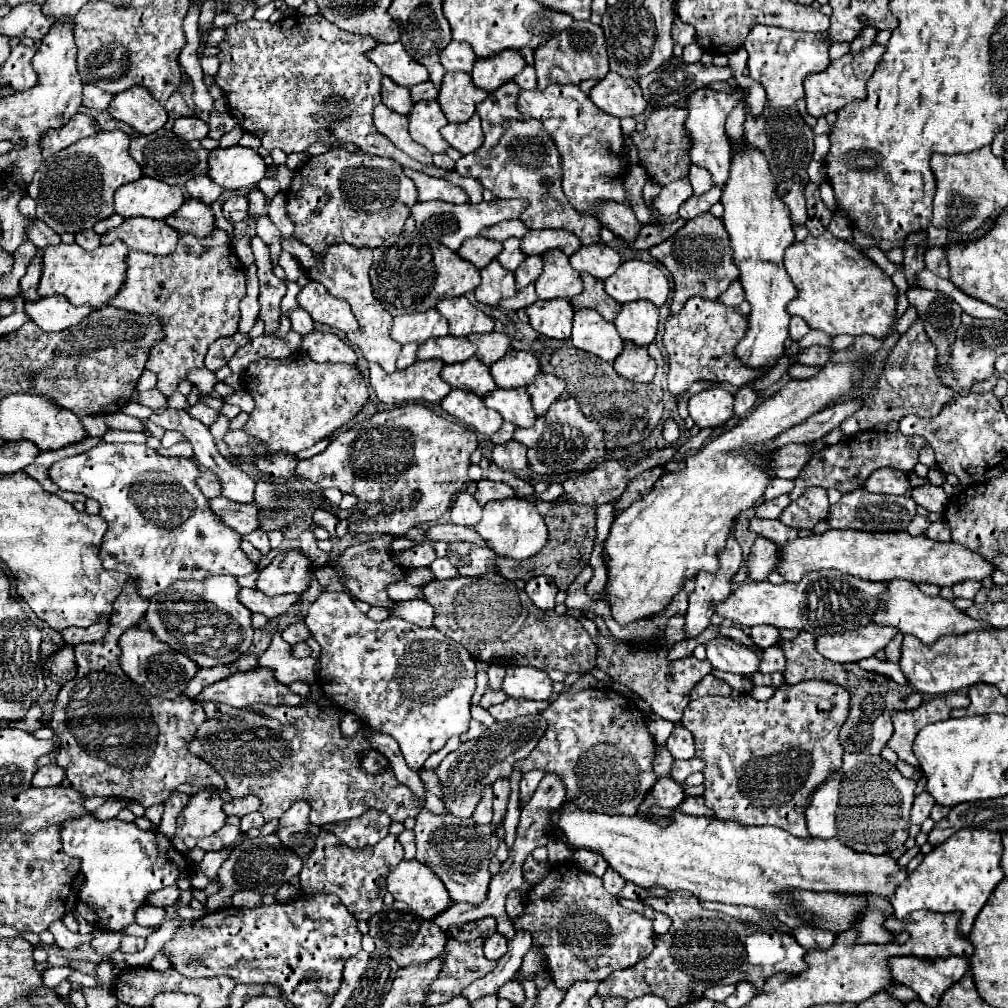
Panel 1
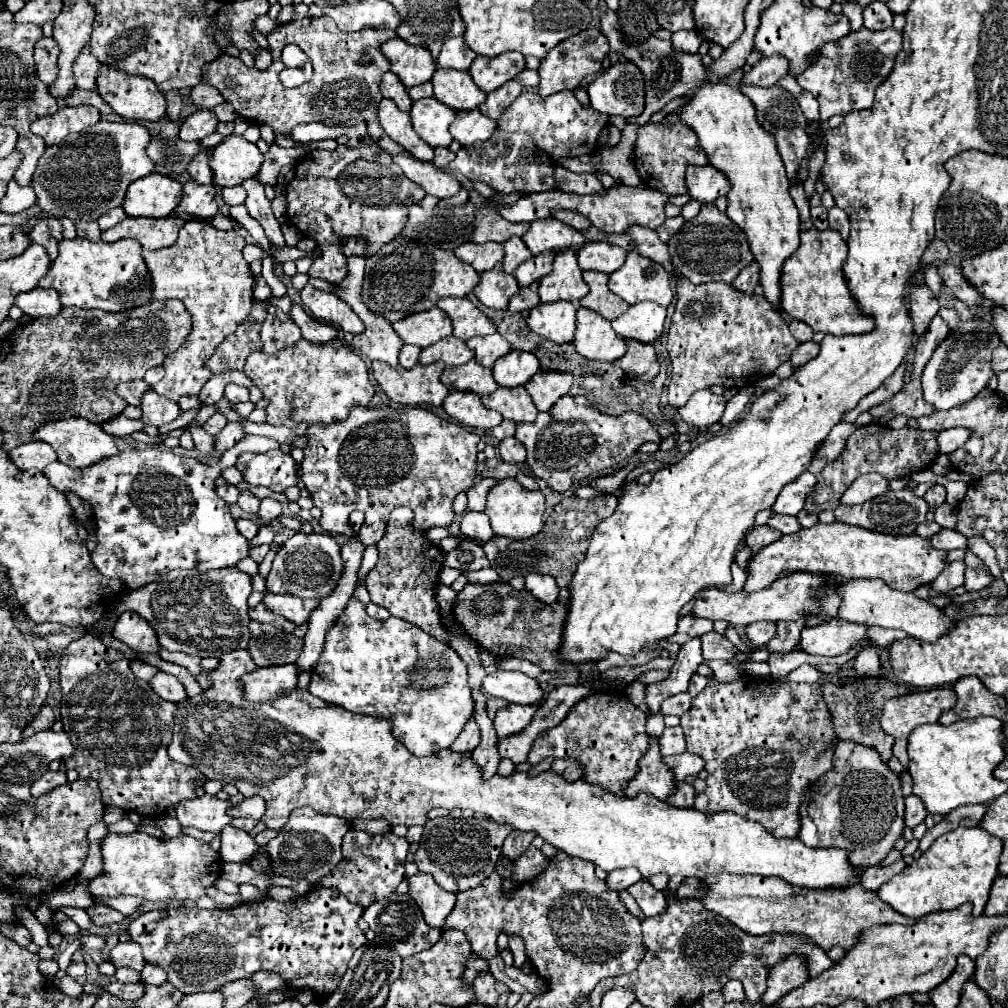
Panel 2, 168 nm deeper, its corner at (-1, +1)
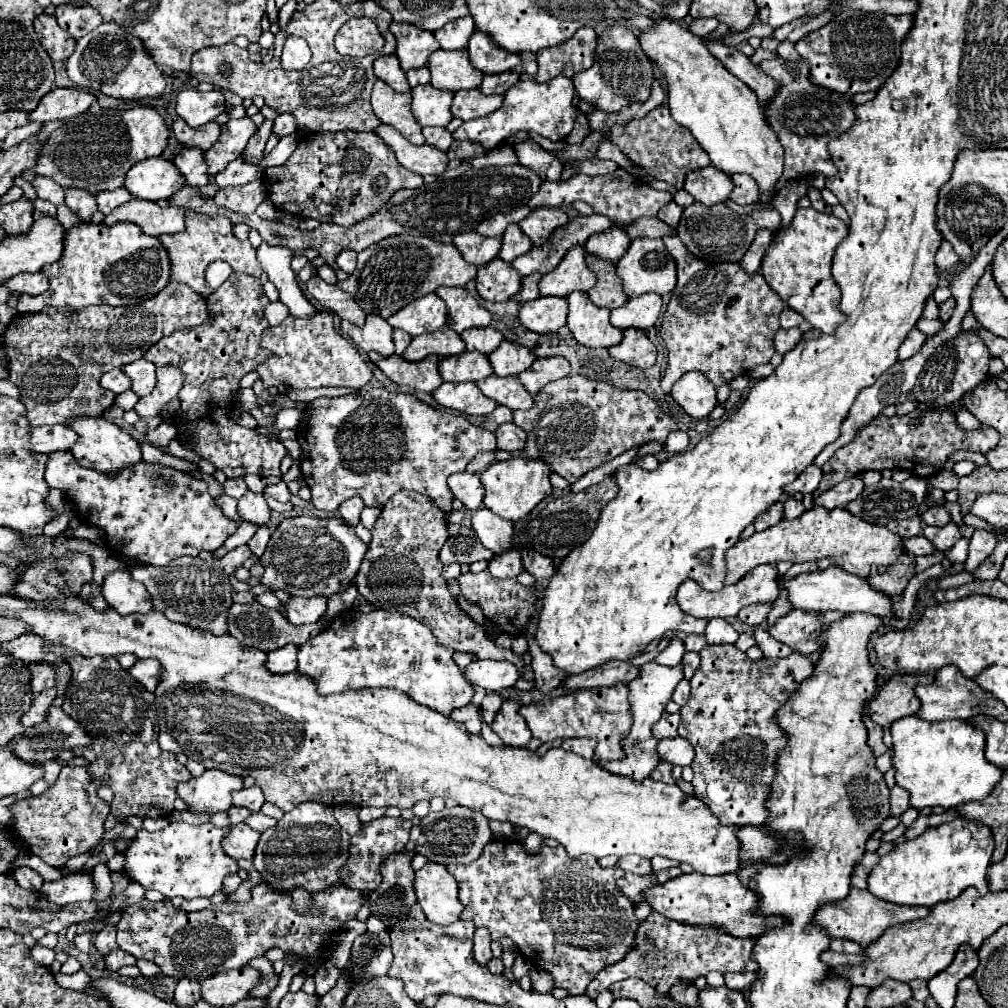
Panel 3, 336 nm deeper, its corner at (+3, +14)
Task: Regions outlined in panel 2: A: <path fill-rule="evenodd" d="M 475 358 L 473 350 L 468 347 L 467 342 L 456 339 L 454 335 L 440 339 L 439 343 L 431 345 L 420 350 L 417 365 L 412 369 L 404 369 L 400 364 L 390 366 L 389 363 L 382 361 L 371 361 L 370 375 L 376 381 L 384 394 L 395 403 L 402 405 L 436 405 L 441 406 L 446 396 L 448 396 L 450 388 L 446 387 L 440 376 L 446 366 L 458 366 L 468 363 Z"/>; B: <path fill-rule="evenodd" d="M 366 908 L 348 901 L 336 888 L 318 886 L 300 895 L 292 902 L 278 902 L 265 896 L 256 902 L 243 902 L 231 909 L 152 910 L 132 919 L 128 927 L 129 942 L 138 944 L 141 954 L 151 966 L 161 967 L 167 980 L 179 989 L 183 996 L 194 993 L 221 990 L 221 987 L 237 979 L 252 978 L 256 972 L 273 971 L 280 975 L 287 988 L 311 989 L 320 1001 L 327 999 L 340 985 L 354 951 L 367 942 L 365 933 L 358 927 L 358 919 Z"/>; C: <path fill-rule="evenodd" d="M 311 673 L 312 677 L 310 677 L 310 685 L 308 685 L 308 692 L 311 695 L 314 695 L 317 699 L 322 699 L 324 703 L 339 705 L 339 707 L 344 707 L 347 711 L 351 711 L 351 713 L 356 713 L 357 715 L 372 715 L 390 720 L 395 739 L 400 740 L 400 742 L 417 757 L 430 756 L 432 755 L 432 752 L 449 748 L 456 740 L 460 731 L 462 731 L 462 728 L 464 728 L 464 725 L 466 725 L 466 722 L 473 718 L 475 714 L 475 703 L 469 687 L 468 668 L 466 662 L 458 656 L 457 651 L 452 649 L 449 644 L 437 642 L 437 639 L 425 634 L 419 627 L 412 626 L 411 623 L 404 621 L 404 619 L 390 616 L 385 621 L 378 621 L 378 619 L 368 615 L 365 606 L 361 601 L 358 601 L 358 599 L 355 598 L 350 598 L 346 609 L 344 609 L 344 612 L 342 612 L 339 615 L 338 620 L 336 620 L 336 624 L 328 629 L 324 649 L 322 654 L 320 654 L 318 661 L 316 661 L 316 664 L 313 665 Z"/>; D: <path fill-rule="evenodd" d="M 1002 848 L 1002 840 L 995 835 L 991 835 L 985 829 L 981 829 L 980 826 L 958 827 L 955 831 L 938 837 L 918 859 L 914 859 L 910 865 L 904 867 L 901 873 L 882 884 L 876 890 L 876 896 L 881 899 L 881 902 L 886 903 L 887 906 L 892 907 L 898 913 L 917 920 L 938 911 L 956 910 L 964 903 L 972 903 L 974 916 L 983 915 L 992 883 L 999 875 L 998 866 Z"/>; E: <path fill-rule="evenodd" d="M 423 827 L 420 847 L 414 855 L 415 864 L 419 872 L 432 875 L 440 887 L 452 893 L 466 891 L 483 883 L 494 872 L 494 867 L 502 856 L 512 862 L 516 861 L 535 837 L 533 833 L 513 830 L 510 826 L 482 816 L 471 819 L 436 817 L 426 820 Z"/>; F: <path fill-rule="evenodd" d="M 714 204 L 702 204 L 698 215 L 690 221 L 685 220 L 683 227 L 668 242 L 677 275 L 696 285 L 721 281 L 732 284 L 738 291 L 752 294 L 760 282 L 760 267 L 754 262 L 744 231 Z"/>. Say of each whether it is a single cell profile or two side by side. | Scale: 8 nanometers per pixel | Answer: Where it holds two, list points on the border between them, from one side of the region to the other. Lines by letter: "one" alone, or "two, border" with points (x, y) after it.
A: two, border (419, 363), (429, 364), (441, 361), (447, 365)
B: one
C: one
D: one
E: two, border (513, 830), (503, 840), (501, 846), (503, 855)
F: two, border (753, 261), (740, 272), (730, 283)

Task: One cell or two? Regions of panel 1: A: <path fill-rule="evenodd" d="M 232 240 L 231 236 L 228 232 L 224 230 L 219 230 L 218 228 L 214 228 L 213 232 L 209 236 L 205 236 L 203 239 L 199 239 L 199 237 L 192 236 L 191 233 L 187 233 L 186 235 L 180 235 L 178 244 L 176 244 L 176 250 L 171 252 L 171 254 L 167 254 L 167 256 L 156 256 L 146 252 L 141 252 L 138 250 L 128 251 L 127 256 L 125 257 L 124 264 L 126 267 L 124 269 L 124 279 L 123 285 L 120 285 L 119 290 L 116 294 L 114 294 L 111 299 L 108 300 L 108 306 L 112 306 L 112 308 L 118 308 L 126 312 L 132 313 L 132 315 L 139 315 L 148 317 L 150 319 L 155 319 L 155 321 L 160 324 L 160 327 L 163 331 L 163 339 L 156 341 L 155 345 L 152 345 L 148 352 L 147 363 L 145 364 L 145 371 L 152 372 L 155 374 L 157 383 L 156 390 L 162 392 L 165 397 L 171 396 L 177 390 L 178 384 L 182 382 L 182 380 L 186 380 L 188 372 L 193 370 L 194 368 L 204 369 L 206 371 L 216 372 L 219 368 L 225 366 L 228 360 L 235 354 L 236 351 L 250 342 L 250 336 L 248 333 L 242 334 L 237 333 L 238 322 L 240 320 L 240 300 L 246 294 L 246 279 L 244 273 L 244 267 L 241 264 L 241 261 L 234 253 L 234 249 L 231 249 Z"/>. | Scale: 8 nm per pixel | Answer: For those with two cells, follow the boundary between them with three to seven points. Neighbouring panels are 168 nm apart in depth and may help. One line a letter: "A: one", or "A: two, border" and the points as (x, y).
A: two, border (236, 333), (222, 335), (207, 349), (203, 358), (204, 368)

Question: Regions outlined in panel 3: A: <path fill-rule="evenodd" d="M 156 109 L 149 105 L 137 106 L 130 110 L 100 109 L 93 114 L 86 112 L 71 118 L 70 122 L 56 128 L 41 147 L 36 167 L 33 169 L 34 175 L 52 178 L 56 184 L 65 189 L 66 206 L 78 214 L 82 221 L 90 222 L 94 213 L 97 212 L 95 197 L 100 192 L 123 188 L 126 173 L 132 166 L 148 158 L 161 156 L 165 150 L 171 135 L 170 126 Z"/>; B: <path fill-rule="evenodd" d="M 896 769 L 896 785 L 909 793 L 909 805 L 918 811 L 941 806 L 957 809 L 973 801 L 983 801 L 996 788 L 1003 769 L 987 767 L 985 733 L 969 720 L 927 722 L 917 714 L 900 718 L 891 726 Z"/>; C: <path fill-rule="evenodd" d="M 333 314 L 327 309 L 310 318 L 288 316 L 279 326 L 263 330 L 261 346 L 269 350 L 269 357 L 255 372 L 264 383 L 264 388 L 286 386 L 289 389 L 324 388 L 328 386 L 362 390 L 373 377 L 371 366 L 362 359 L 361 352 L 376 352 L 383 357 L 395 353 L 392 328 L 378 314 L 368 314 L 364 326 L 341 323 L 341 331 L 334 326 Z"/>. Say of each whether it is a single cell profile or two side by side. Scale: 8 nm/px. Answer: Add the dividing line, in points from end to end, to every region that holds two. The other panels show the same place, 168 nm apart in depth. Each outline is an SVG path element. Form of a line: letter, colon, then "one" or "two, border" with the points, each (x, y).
A: two, border (65, 189), (69, 187), (85, 189), (94, 197)
B: one
C: two, border (340, 332), (351, 341), (360, 352)

